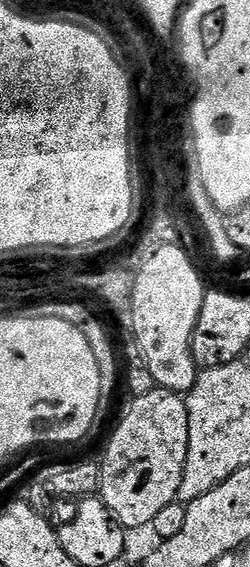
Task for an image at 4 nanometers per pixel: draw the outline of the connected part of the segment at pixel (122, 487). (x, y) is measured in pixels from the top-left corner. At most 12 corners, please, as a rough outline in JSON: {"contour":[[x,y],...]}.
{"contour":[[183,395],[131,401],[99,461],[125,530],[177,503],[190,442]]}

